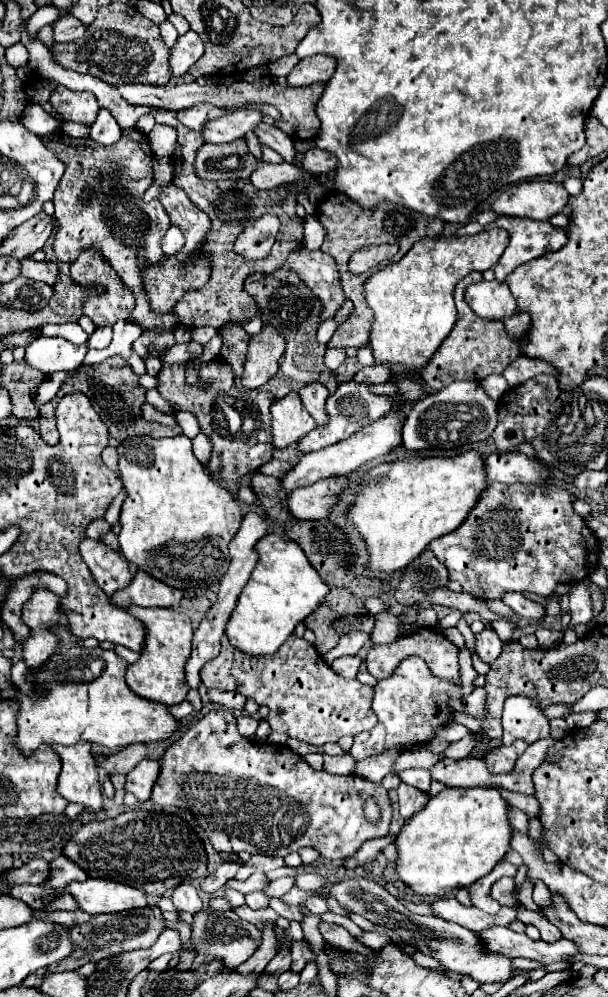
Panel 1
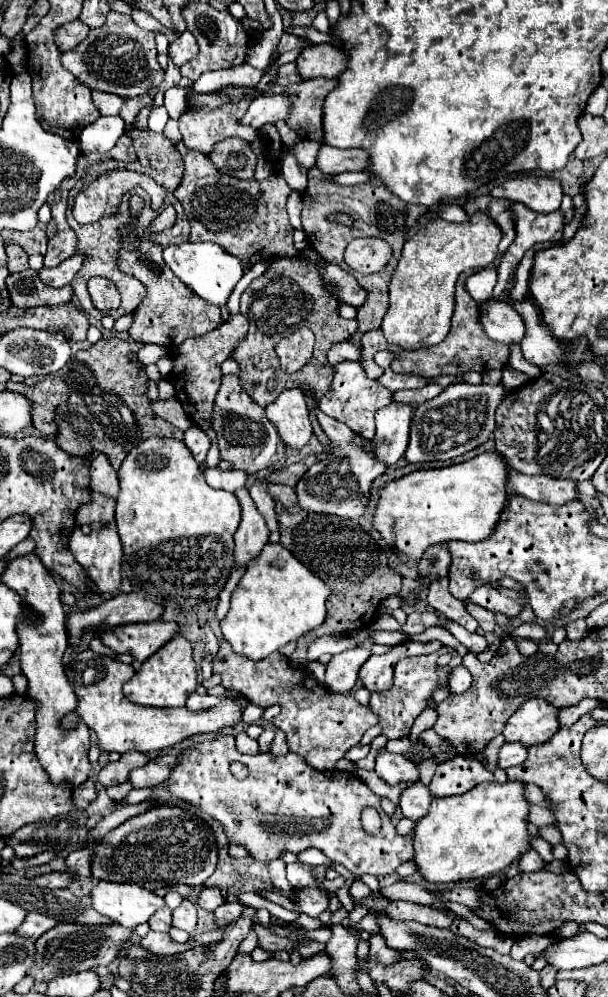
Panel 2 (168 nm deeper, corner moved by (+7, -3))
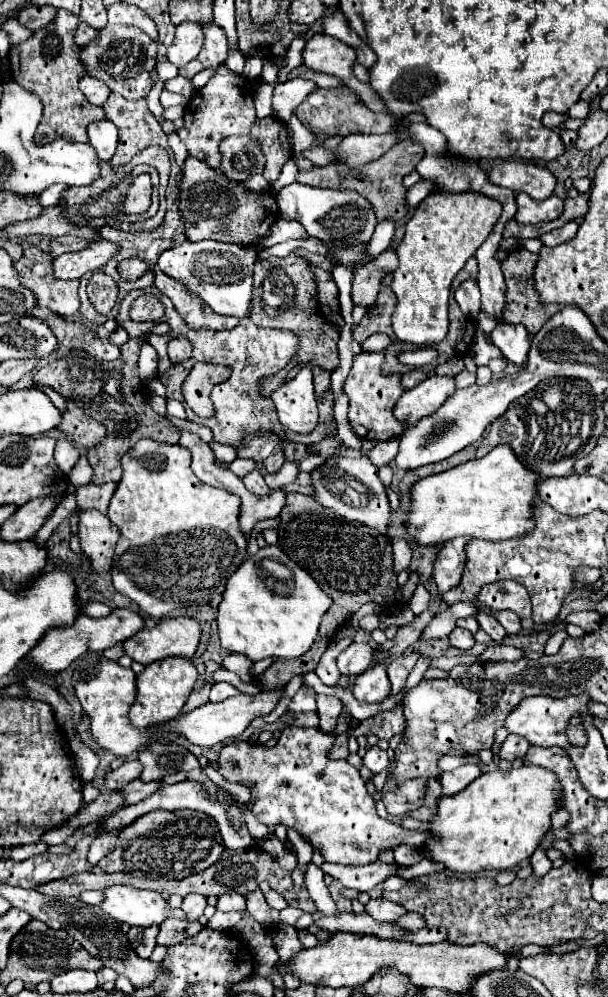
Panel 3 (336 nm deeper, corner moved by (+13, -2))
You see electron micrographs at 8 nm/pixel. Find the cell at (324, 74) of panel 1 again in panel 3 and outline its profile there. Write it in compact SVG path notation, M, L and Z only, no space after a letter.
M323 32L309 38L305 44L305 50L303 50L303 64L307 68L341 78L347 88L351 88L355 94L359 94L359 98L363 100L363 104L369 110L387 112L383 98L379 98L379 94L369 84L363 84L353 76L355 58L357 58L357 54L351 46L347 46L345 42L331 38Z

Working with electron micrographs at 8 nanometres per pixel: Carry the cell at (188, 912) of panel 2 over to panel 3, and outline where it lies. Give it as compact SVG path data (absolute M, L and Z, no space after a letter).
M169 918L161 924L159 936L157 936L157 944L159 946L175 946L179 942L183 942L185 938L197 934L203 926L199 922L187 922L187 920L179 920L179 918Z

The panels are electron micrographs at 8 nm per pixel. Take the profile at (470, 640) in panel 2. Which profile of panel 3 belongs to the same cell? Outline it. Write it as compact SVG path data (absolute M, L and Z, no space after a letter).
M455 628L451 634L449 634L449 644L453 646L453 648L457 648L457 650L469 650L469 648L473 648L473 644L475 644L475 640L473 640L473 634L469 632L469 630L463 630L463 628Z

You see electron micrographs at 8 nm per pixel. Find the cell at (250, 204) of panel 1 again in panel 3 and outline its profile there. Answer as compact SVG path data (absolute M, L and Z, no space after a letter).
M189 156L185 160L183 166L183 178L181 178L181 186L179 186L179 194L181 194L181 216L185 222L185 234L187 240L219 240L219 242L231 242L231 244L239 244L239 246L249 246L255 240L259 240L261 236L265 236L271 230L271 224L277 220L277 200L263 192L251 192L245 188L245 184L237 184L237 186L229 186L225 182L225 178L221 176L221 172L213 170L211 166L207 166L205 162Z

